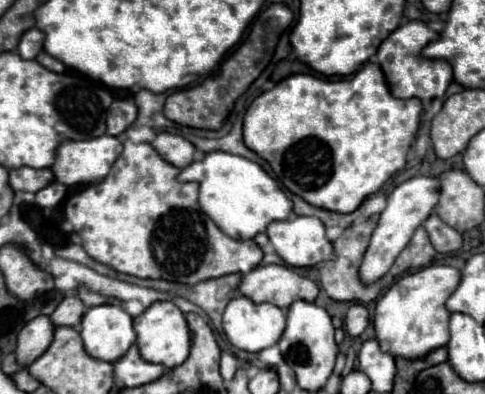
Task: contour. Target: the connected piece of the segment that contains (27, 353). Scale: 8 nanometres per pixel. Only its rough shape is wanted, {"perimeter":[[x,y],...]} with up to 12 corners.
{"perimeter":[[48,316],[30,320],[18,336],[18,364],[30,366],[48,350],[54,324]]}

